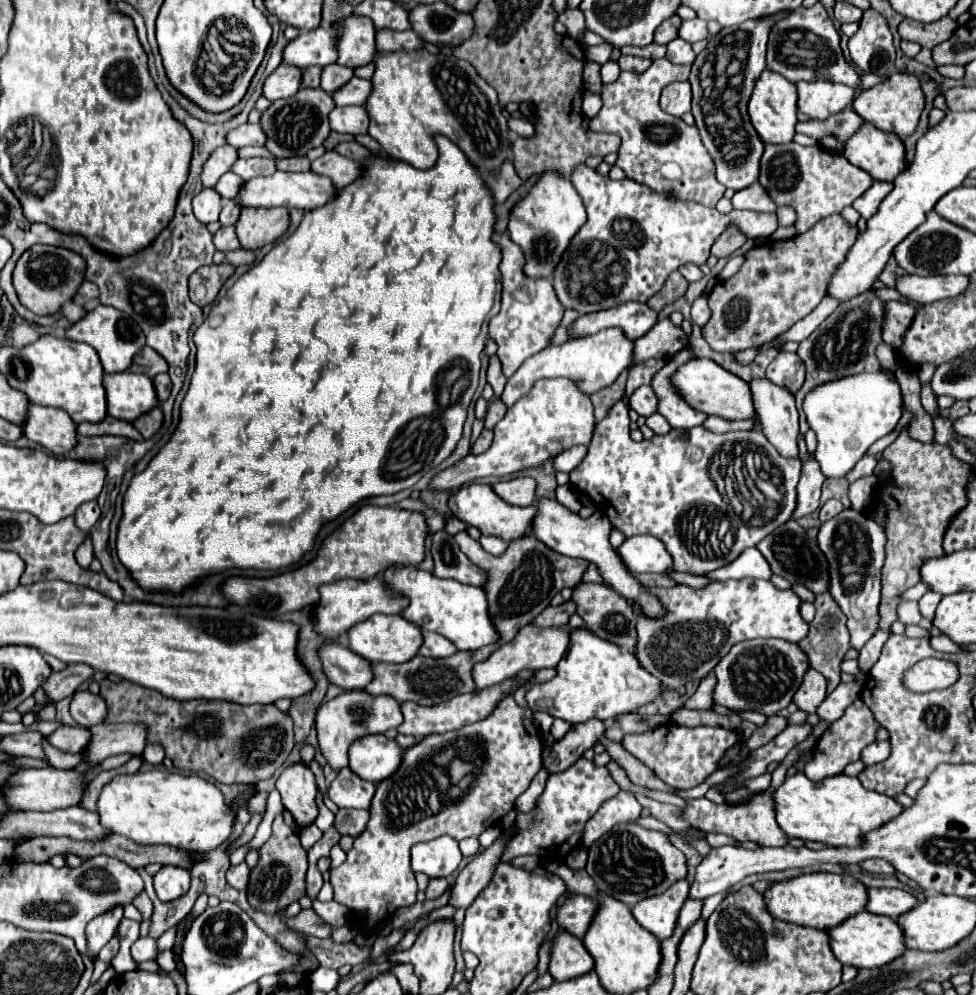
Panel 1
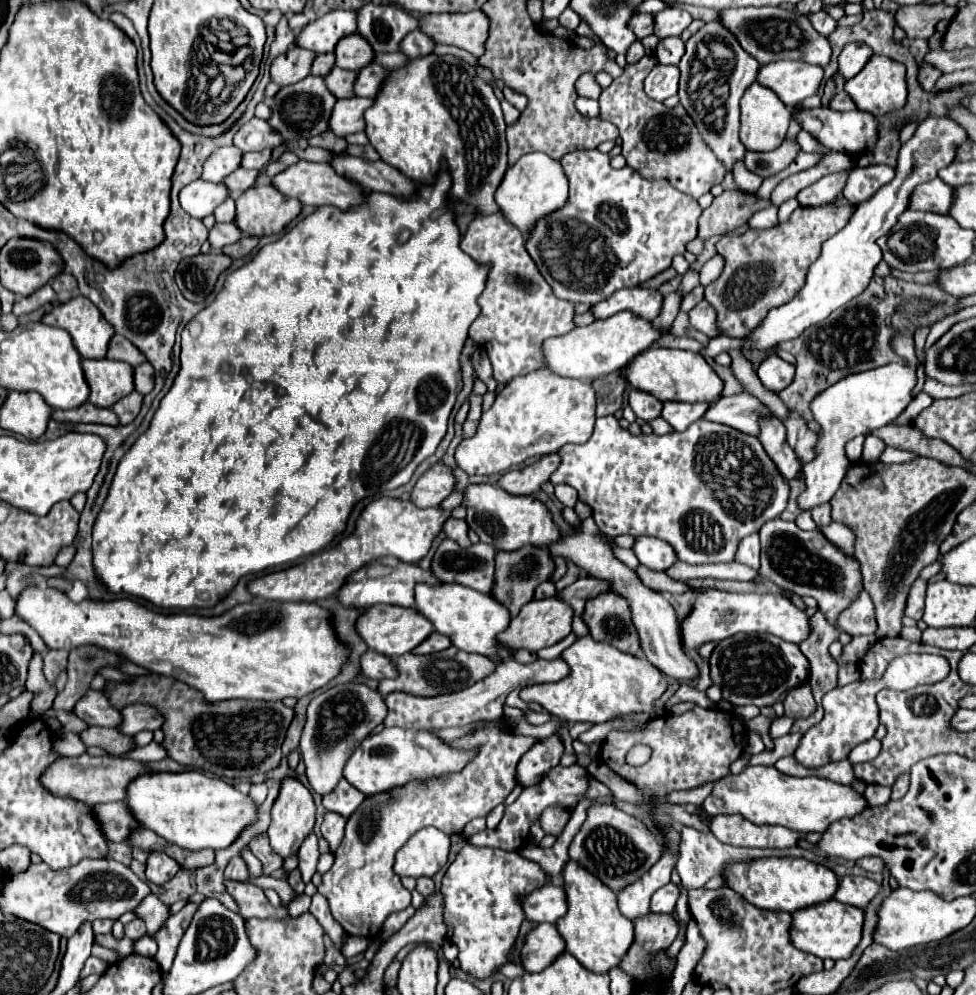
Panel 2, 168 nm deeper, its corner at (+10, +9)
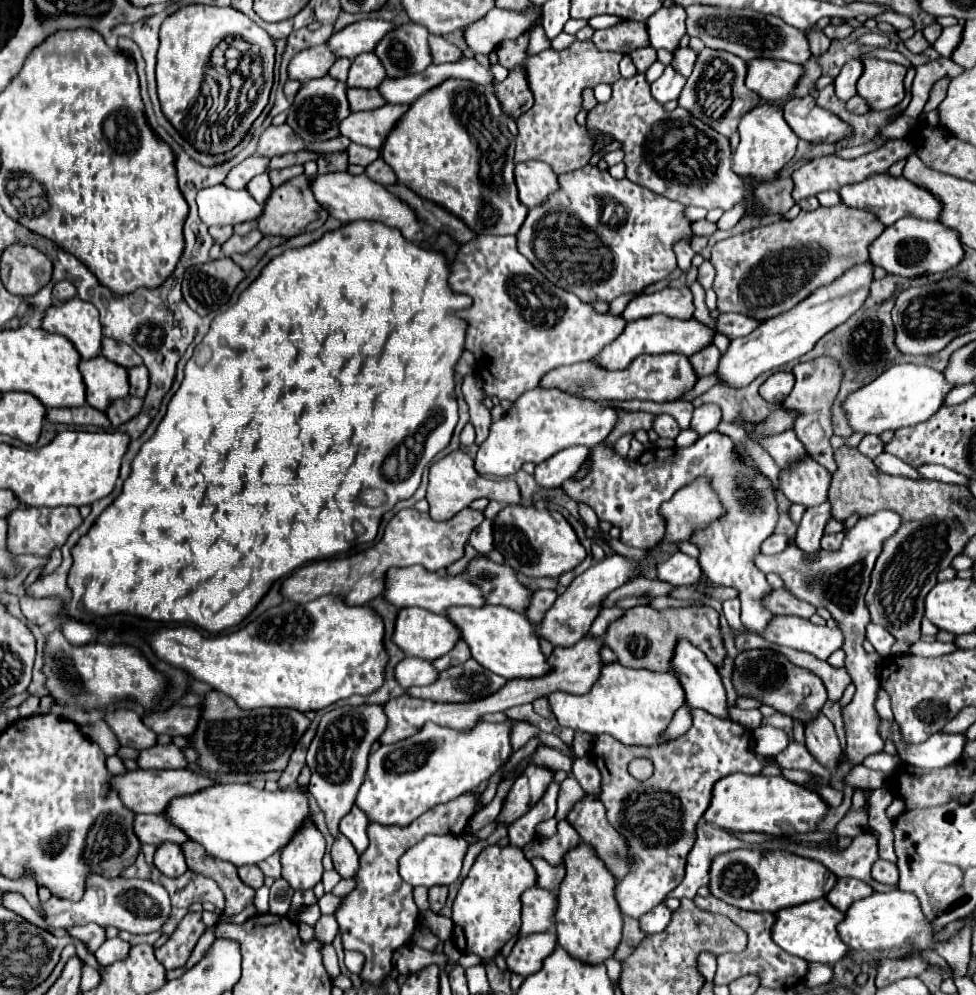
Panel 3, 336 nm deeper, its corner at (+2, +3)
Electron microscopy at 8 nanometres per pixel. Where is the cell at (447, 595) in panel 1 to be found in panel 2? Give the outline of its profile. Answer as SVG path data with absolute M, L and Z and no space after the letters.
M418 583L414 587L414 609L420 611L434 625L438 633L448 635L452 645L462 651L480 653L492 659L494 663L512 657L512 653L506 653L506 649L496 641L496 635L508 627L510 613L488 593L478 593L474 589L466 589L454 583L438 583L438 585Z

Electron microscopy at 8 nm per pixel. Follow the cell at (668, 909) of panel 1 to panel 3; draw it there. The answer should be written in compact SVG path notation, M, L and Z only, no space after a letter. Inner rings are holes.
M692 709L692 729L684 733L682 737L668 741L662 747L626 747L618 743L610 735L598 735L594 739L594 747L590 751L590 759L598 767L602 781L600 781L600 793L598 799L606 807L606 819L610 825L614 825L620 835L626 839L628 845L628 857L630 857L630 871L626 873L624 879L620 879L614 887L614 897L620 905L620 911L628 917L638 919L640 915L648 913L654 909L658 903L666 899L666 895L682 881L684 877L684 865L686 857L690 853L690 847L694 847L696 839L696 823L704 815L704 811L710 805L710 795L712 787L718 779L730 775L730 773L760 773L762 771L762 761L754 755L750 749L750 731L744 729L742 725L726 719L718 719L702 709ZM636 757L646 757L654 765L654 773L646 781L636 781L628 773L628 763Z

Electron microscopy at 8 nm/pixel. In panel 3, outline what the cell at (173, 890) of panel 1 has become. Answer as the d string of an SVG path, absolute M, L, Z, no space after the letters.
M162 843L154 855L154 865L166 875L166 877L178 877L182 875L186 867L184 851L176 843Z

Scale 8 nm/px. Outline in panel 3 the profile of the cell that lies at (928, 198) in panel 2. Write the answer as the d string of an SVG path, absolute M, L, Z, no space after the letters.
M888 173L868 177L864 181L860 181L860 183L854 183L854 185L846 185L846 187L842 187L838 191L838 195L840 195L842 203L874 213L886 227L896 223L902 217L908 217L908 215L934 221L934 219L938 219L938 215L942 211L942 203L938 203L938 199L934 195L930 195L926 189L910 183L904 177L898 177L898 179L890 177Z

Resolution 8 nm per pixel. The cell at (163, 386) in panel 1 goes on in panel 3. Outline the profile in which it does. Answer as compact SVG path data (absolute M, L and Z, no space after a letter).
M144 365L130 367L128 369L128 383L130 383L130 395L144 397L148 389L148 371Z

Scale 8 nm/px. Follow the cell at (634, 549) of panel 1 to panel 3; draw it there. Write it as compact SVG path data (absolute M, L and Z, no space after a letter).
M676 553L668 561L660 563L656 571L658 571L660 581L666 581L676 587L698 585L700 577L702 577L702 569L698 567L698 561L684 553Z

